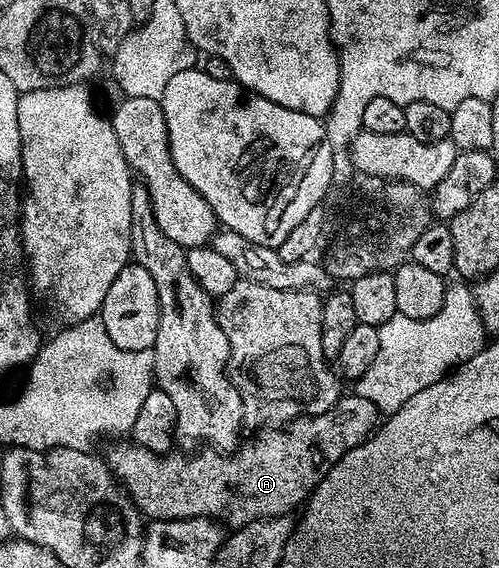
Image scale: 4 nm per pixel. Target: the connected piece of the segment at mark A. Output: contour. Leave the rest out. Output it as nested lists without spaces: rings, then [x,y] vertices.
[[[356,393],[346,394],[342,399],[333,406],[333,410],[323,413],[322,415],[307,415],[304,419],[294,419],[284,429],[261,429],[256,432],[257,439],[253,439],[249,444],[242,446],[236,453],[222,453],[212,449],[201,449],[196,453],[181,453],[185,455],[173,455],[174,453],[166,453],[157,455],[154,451],[149,451],[145,447],[141,447],[138,443],[132,441],[117,441],[113,448],[107,454],[107,462],[110,471],[113,473],[114,479],[123,488],[126,495],[132,499],[133,504],[141,512],[142,516],[154,519],[212,519],[220,521],[222,524],[228,525],[230,528],[236,529],[244,527],[247,523],[255,523],[257,519],[266,517],[276,517],[278,515],[289,515],[292,507],[300,508],[306,502],[307,493],[312,492],[317,482],[325,477],[327,472],[339,462],[345,454],[351,449],[355,449],[359,444],[365,442],[379,426],[379,412],[375,405],[371,405],[371,401],[367,401]]]

